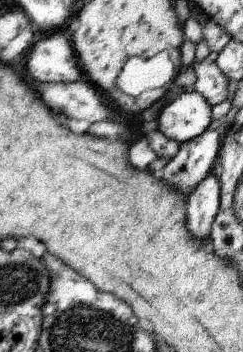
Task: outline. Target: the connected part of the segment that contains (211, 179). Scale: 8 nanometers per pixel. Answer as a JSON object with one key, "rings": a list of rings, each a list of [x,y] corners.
{"rings":[[[213,171],[187,197],[187,205],[189,205],[189,233],[193,233],[193,239],[207,243],[215,215],[219,211],[219,181],[215,179]]]}

